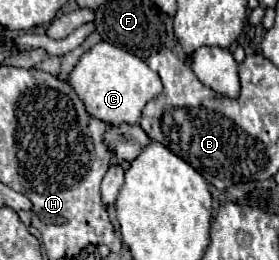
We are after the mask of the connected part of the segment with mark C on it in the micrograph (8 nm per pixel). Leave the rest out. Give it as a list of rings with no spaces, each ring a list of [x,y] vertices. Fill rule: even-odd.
[[[98,42],[88,52],[84,52],[72,68],[68,82],[84,102],[86,112],[108,124],[138,124],[142,106],[162,92],[158,74],[154,74],[154,70],[150,70],[142,58],[108,42]]]

